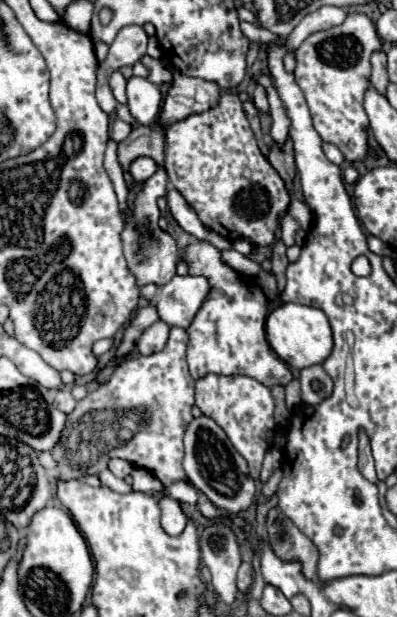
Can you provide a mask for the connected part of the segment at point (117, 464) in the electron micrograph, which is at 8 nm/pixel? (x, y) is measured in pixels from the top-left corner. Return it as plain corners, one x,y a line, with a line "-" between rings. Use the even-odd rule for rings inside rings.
114,458
114,460
108,462
108,468
110,468
110,472
112,472
114,476
118,476
118,478
126,478
126,476
132,472
134,466
132,466
130,462
124,462
124,460

